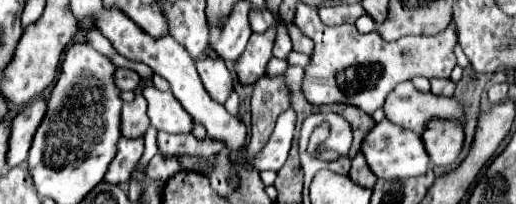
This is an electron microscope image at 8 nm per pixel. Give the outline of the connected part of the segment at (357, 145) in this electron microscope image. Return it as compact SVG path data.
M333 105L333 111L341 113L351 123L351 127L353 127L355 139L353 139L353 145L351 145L351 155L355 157L355 153L361 149L361 143L363 143L367 131L369 131L369 127L373 127L375 121L371 119L371 115L363 113L357 107L349 107L349 105Z

